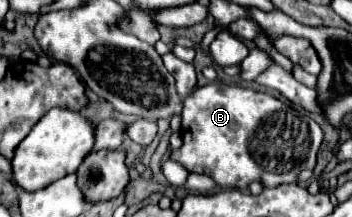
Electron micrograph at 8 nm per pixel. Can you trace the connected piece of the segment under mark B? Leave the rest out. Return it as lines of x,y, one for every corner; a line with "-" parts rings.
209,83
197,89
183,103
181,139
183,147
179,151
173,151
171,157
181,165
185,165
187,171
211,175
223,189
245,189
251,181
259,181
263,187
293,183
297,181
301,171
313,171
317,149
323,141
323,131
309,117
309,113
299,113
289,103
265,91
255,91
237,85

